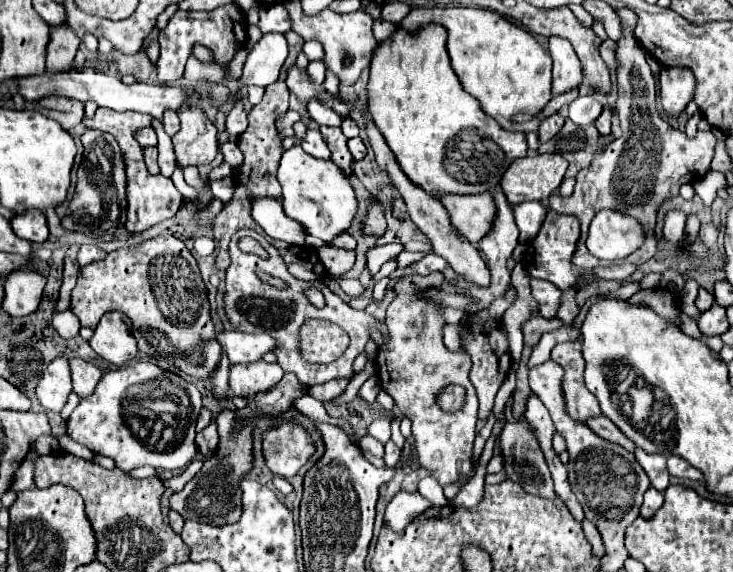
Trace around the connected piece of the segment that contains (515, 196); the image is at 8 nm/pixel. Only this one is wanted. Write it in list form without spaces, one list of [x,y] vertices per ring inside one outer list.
[[[536,155],[512,161],[502,175],[502,189],[510,205],[548,199],[562,183],[568,163],[560,155]]]

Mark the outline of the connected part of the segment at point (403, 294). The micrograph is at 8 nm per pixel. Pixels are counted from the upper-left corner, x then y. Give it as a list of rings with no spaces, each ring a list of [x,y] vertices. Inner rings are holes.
[[[430,273],[426,277],[412,275],[402,277],[392,287],[394,301],[386,313],[386,343],[378,349],[376,355],[376,377],[380,387],[394,399],[400,413],[412,421],[414,447],[418,453],[418,463],[440,485],[460,483],[460,489],[468,483],[468,473],[472,471],[472,445],[476,437],[476,411],[478,397],[476,389],[468,379],[472,367],[470,357],[466,353],[450,353],[442,341],[442,329],[446,321],[440,313],[444,305],[422,297],[424,291],[452,291],[450,281],[446,281],[444,273]],[[448,383],[458,383],[468,391],[468,407],[462,407],[458,413],[444,413],[434,403],[436,391],[440,391]]]

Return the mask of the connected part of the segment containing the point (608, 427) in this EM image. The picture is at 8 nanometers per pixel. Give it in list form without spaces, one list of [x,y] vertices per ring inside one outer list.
[[[600,415],[600,417],[588,419],[586,425],[588,425],[598,437],[602,437],[602,439],[606,439],[606,441],[612,441],[612,443],[618,443],[618,445],[622,445],[622,447],[624,447],[626,451],[630,451],[630,453],[636,451],[636,445],[634,445],[628,437],[624,437],[624,433],[622,433],[620,429],[616,429],[616,425],[614,425],[612,421],[608,421],[608,417]]]

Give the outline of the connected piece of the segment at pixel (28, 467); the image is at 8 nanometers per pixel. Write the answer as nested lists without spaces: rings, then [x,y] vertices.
[[[24,461],[24,463],[20,465],[20,469],[16,471],[16,477],[14,477],[10,489],[18,493],[18,491],[28,489],[28,487],[32,487],[32,485],[34,485],[34,465],[32,465],[32,461]]]

